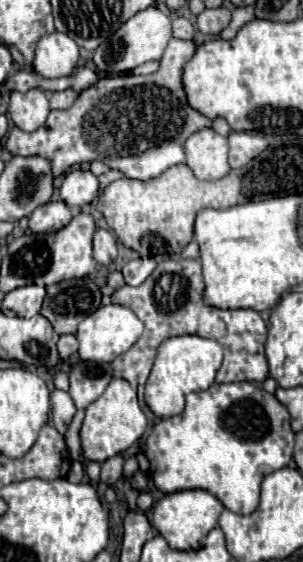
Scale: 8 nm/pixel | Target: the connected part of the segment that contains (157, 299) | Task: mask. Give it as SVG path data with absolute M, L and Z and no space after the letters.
M170 258L156 266L148 280L140 286L122 286L112 294L112 302L130 308L142 322L144 334L138 342L112 362L114 378L124 378L132 386L142 386L148 380L154 362L154 350L170 336L196 334L202 338L214 338L224 346L224 364L216 374L216 382L264 382L268 378L268 364L264 356L266 324L256 310L220 310L204 304L202 300L204 280L198 260Z

